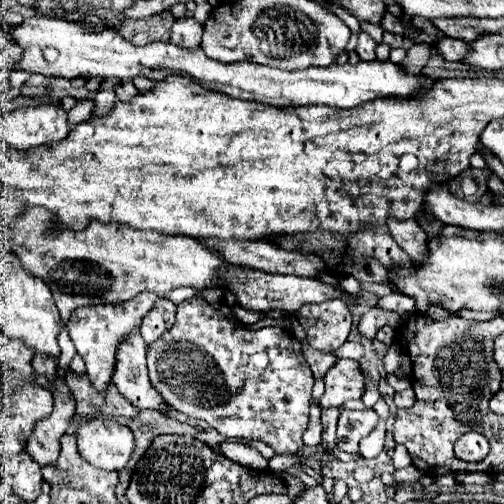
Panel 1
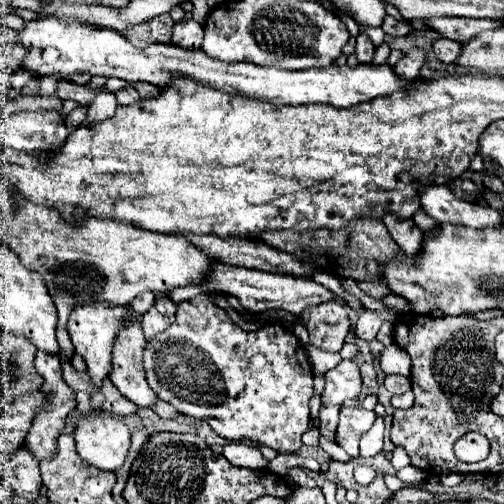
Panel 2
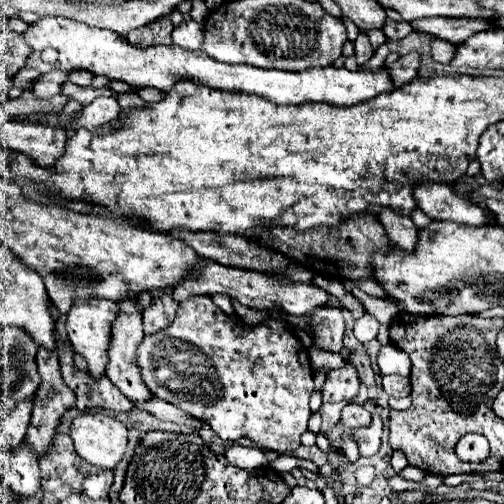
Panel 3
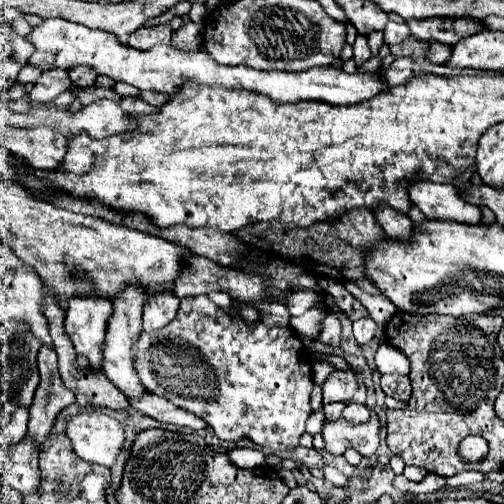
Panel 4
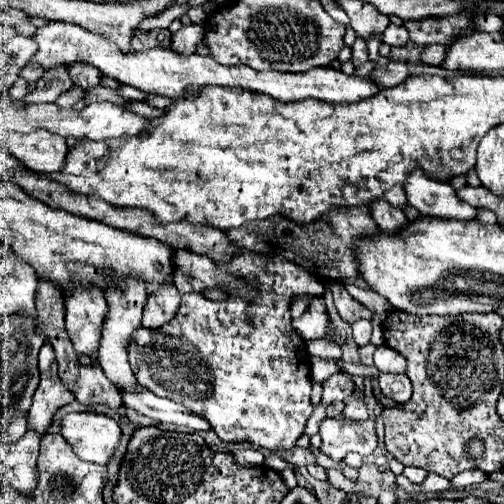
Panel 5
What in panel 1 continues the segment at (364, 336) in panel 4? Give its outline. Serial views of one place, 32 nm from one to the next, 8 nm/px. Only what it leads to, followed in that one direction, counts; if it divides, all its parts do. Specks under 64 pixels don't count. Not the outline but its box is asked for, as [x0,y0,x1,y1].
[358,308,400,338]

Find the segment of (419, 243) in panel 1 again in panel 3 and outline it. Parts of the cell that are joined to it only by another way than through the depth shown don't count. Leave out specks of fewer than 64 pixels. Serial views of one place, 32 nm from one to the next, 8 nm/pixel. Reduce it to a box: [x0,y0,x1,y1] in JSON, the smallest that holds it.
[378,208,418,252]

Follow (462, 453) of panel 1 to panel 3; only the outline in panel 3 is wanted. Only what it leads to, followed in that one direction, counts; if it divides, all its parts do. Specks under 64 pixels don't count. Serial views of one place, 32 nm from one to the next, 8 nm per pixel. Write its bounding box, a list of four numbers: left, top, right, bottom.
[456,434,489,462]

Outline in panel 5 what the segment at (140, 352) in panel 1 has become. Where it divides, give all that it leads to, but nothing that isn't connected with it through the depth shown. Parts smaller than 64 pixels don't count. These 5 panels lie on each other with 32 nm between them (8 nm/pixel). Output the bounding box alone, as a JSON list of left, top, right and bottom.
[100,278,148,388]

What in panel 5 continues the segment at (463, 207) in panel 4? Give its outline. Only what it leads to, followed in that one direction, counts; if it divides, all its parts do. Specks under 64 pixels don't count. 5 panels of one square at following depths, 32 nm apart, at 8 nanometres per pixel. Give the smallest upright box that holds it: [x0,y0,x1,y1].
[404,170,478,222]

